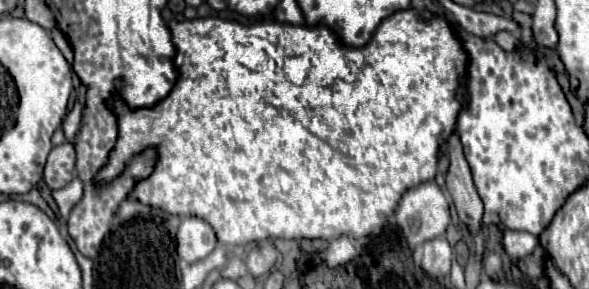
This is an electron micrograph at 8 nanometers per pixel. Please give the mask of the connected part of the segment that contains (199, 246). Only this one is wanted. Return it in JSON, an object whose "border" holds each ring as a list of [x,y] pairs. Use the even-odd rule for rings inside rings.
{"border":[[[190,216],[184,218],[176,234],[176,252],[186,262],[198,262],[216,248],[216,234],[208,222]]]}

